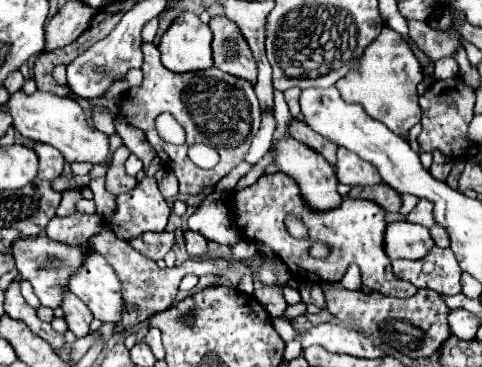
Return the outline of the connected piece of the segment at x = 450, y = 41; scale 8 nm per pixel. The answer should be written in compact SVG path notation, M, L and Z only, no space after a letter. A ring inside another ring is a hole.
M408 20L408 28L410 28L410 38L414 40L414 44L430 60L452 56L456 52L458 44L460 44L460 34L458 34L458 30L454 26L448 32L440 32L440 30L430 28L426 22Z

